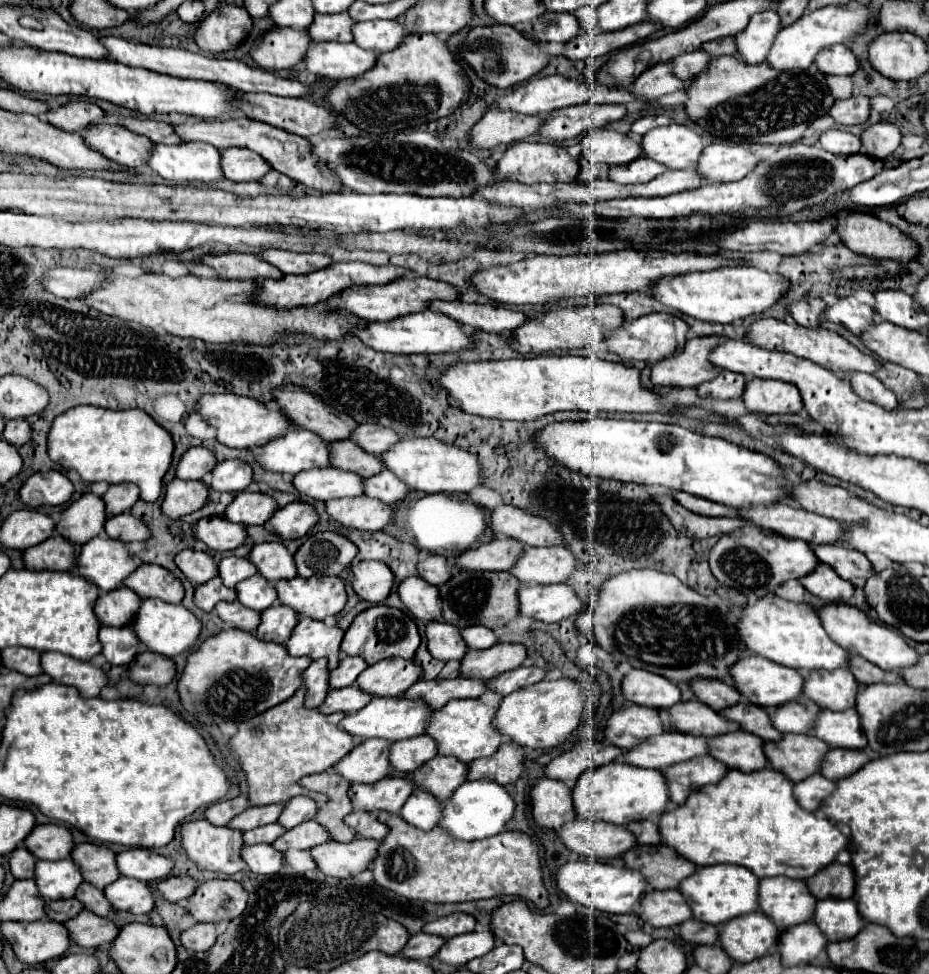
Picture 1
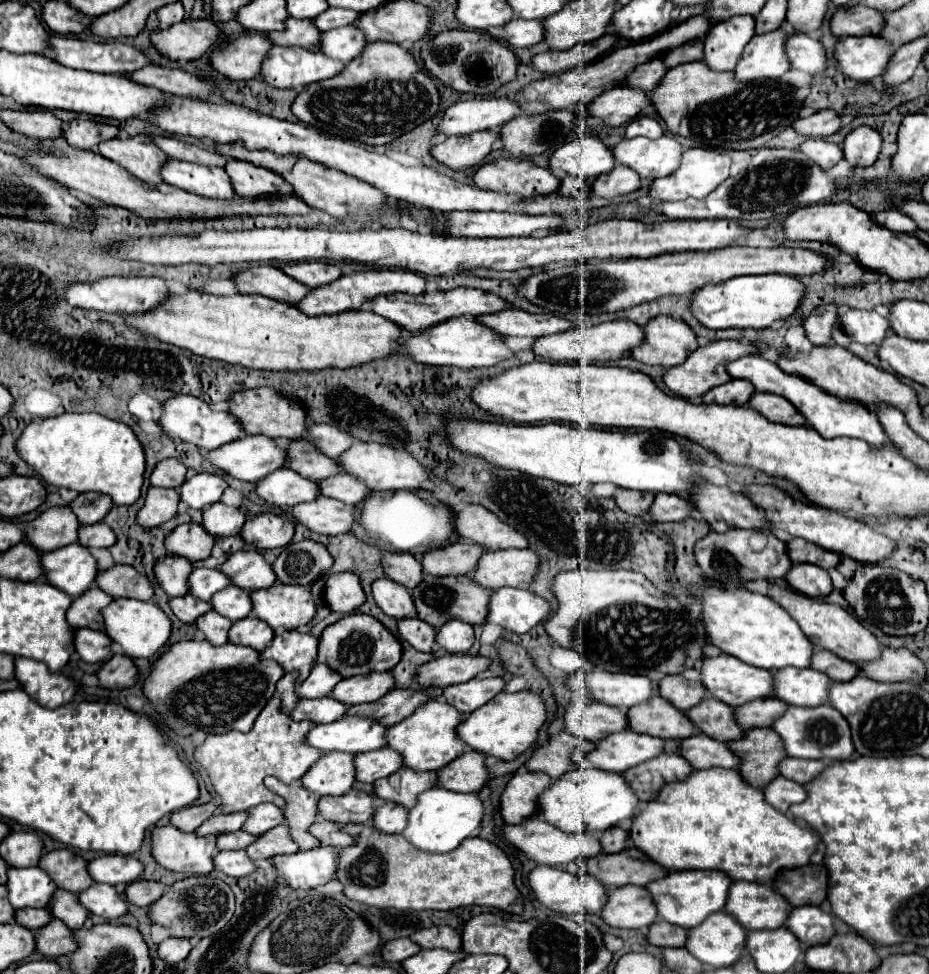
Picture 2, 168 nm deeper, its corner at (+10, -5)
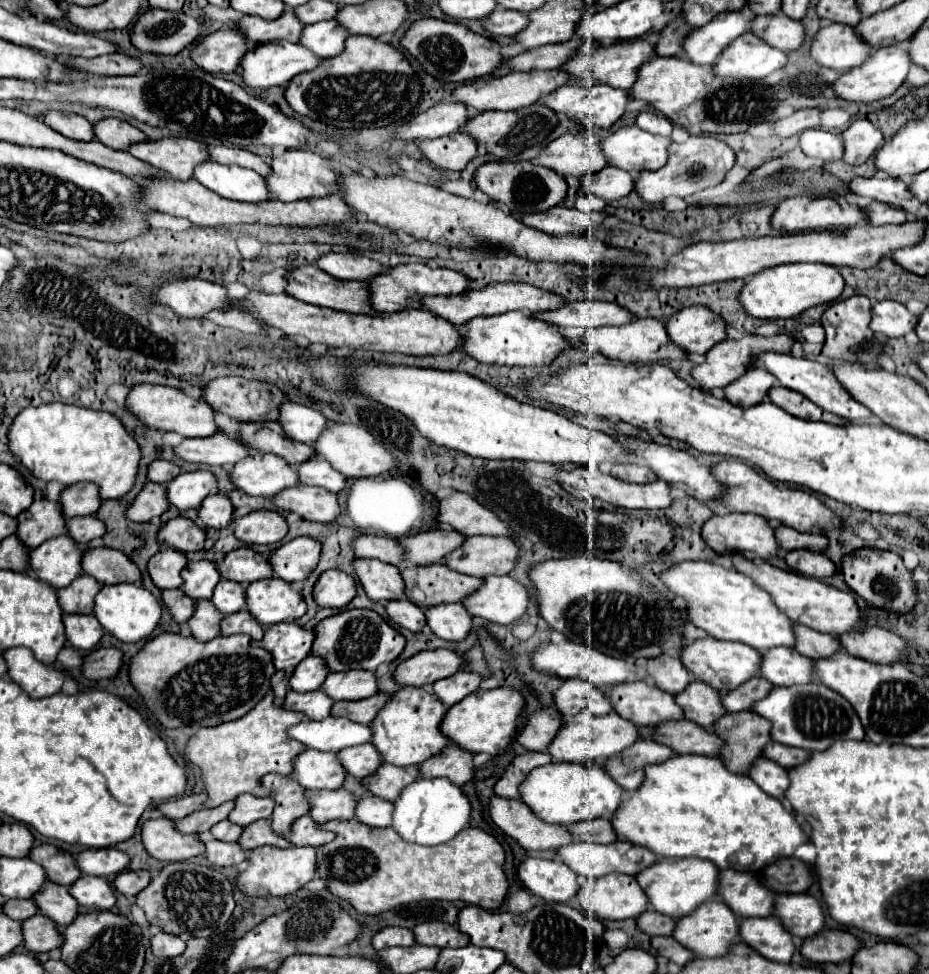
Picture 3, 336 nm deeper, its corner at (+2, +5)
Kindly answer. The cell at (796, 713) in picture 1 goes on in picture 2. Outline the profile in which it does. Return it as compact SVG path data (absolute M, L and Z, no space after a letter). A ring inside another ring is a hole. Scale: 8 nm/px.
M770 696L768 700L754 700L752 704L744 704L744 708L736 708L736 720L740 720L742 728L772 728L772 724L784 716L788 704L780 698Z

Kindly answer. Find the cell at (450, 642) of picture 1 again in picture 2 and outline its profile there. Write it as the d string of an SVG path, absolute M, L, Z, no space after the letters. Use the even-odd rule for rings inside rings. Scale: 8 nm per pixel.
M406 618L398 622L398 632L402 640L412 644L418 652L434 652L436 646L436 628L422 622L420 618Z

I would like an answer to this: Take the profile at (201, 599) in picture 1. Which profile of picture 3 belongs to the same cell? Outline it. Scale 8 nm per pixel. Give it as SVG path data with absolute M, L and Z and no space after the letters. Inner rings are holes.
M180 588L178 590L162 590L162 602L168 608L172 620L178 624L186 622L194 612L192 598L188 598Z

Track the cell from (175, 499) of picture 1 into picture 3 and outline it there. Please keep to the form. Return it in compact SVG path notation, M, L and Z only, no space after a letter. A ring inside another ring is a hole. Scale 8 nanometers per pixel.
M146 482L146 486L140 490L136 500L128 506L126 518L130 522L150 522L152 518L158 518L168 510L166 500L166 486Z

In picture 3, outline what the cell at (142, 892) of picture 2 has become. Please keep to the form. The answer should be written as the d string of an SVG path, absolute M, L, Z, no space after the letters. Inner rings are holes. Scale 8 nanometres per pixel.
M126 870L124 874L118 874L114 878L112 886L118 894L136 896L140 890L144 890L144 884L148 884L148 882L150 882L150 872L146 872L146 870L138 870L138 872Z

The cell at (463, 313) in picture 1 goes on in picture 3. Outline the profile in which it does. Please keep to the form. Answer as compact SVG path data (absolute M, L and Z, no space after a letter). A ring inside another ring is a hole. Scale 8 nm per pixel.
M584 300L584 302L566 302L558 310L540 312L536 318L556 324L560 328L602 328L602 326L620 326L636 320L636 316L628 310L622 310L616 302L600 302L600 300Z

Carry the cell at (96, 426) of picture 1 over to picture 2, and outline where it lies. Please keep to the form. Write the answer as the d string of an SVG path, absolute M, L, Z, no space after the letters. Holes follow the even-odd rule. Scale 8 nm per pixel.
M62 414L28 424L16 442L18 454L26 460L48 484L70 488L76 492L102 492L112 496L114 504L134 504L140 498L146 454L134 430L110 420L102 414Z

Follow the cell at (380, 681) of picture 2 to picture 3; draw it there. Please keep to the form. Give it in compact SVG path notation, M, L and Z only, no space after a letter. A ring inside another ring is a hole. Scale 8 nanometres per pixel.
M366 670L330 672L320 690L332 700L362 700L378 692L376 674Z

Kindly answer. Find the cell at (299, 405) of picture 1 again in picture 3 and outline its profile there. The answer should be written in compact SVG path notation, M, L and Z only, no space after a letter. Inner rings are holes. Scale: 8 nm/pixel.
M216 378L202 388L202 400L218 414L226 414L240 422L258 422L258 420L278 420L278 406L286 402L280 388L260 380L246 378Z

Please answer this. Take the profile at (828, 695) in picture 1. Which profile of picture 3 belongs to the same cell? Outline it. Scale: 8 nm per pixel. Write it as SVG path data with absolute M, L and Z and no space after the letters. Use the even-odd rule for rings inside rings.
M776 646L762 654L760 676L774 686L792 686L812 682L812 660L796 654L794 648Z

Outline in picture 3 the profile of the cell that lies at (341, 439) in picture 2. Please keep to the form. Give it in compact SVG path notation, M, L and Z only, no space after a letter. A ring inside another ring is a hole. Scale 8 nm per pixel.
M284 402L278 412L280 412L278 424L288 434L288 438L296 442L312 444L326 426L326 418L320 412L302 404Z

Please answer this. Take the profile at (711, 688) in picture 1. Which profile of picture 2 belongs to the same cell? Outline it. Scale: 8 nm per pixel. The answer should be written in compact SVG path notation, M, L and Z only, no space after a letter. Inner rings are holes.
M664 676L660 682L660 696L670 700L680 710L690 710L706 696L706 688L700 682L688 682L684 676Z

